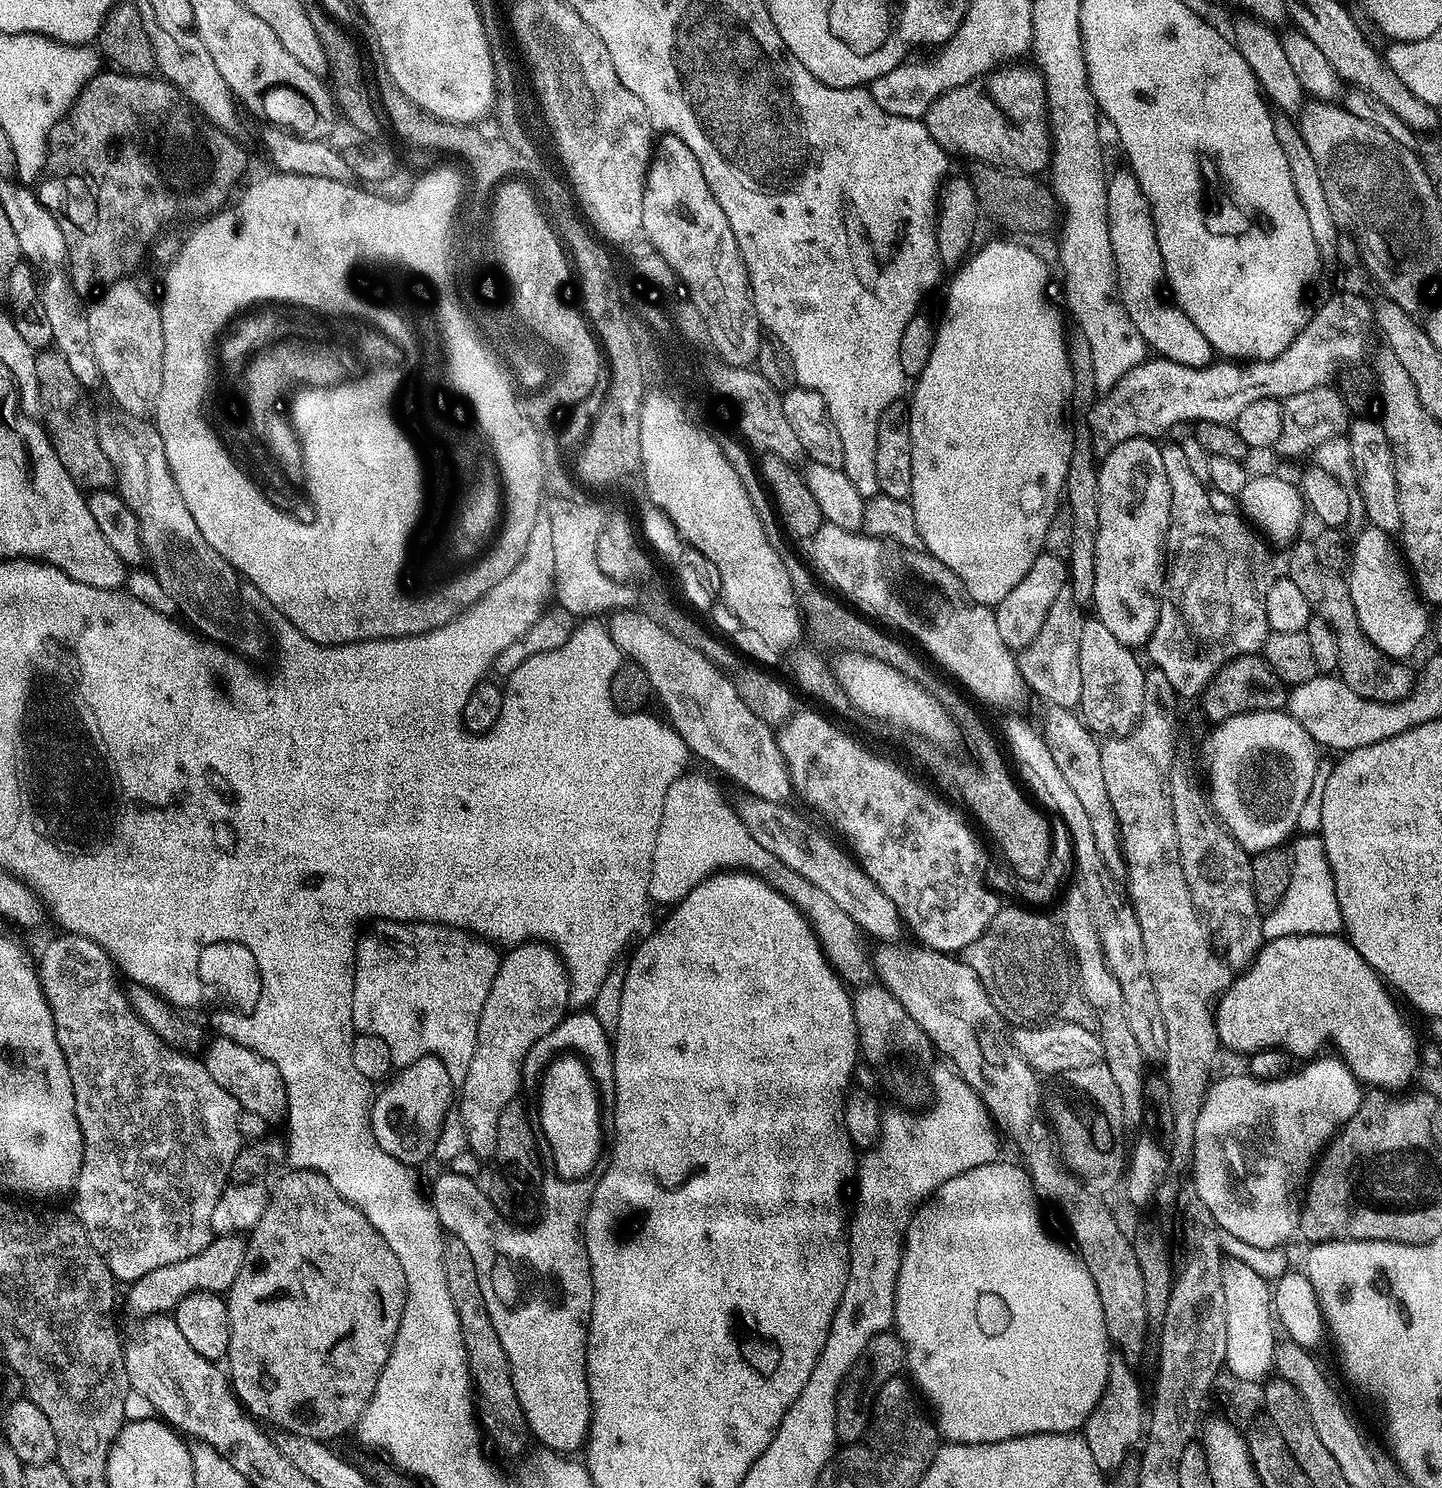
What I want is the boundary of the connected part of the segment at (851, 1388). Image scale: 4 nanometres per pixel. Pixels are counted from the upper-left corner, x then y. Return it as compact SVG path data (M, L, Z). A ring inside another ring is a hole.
M895 1331L879 1332L862 1350L862 1354L854 1362L836 1395L836 1438L841 1445L852 1444L862 1438L868 1429L872 1414L872 1401L876 1392L884 1385L885 1380L893 1379L899 1368L905 1367L904 1344Z

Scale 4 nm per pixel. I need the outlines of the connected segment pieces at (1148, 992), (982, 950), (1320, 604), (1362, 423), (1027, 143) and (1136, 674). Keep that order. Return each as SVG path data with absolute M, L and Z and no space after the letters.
M1014 718L1006 724L1006 740L1015 773L1026 785L1035 803L1049 813L1057 812L1068 827L1068 836L1072 839L1071 859L1074 861L1074 876L1080 879L1078 890L1090 905L1090 915L1094 918L1094 930L1098 930L1098 942L1102 942L1106 966L1110 966L1110 974L1114 974L1118 986L1122 986L1122 1002L1126 1002L1126 1022L1130 1022L1130 1030L1138 1042L1138 1050L1142 1050L1145 1061L1163 1062L1166 1058L1166 1022L1162 1022L1158 994L1154 994L1154 982L1146 966L1142 926L1138 926L1138 918L1129 897L1121 885L1120 888L1116 885L1119 884L1117 877L1110 874L1106 862L1102 862L1102 854L1094 843L1094 833L1086 809L1075 796L1074 789L1066 783L1066 777L1055 763L1043 735L1026 721Z
M1001 906L986 926L984 933L964 948L962 959L978 974L978 982L986 990L990 1002L1005 1021L1012 1026L1047 1026L1049 1024L1077 1024L1083 1028L1095 1029L1096 1015L1076 982L1074 961L1070 955L1064 930L1055 919L1043 916L1043 911L1028 906L1008 908Z
M1306 538L1302 541L1293 543L1287 549L1288 552L1288 572L1286 578L1290 582L1294 582L1294 586L1298 586L1298 590L1302 590L1306 602L1312 607L1313 613L1321 616L1332 628L1333 634L1337 638L1338 644L1338 666L1336 672L1341 680L1346 682L1346 686L1350 686L1350 690L1354 690L1354 694L1358 694L1367 700L1374 702L1386 702L1387 704L1396 704L1402 698L1412 695L1412 686L1416 682L1417 673L1412 672L1412 668L1400 658L1387 656L1382 650L1378 650L1378 646L1374 646L1374 642L1370 642L1370 638L1366 638L1366 634L1362 630L1362 626L1358 622L1358 614L1354 610L1354 602L1350 598L1350 590L1348 589L1347 579L1341 573L1331 572L1322 566L1322 562L1318 562L1318 554L1314 554L1314 546L1312 540Z
M1356 418L1348 425L1346 433L1350 450L1354 453L1356 484L1360 487L1364 515L1371 527L1389 534L1400 531L1400 511L1398 510L1398 482L1394 474L1392 447L1386 438L1386 430L1379 419Z
M1016 66L986 72L976 80L966 82L966 86L958 86L942 94L929 106L922 119L926 130L930 130L930 138L934 138L934 142L953 157L969 156L969 161L992 164L1009 172L1040 174L1043 168L1045 171L1049 167L1052 159L1052 133L1048 127L1044 79L1035 67L1012 67Z
M1085 619L1078 645L1078 666L1082 666L1082 698L1078 715L1097 737L1126 736L1140 719L1146 668L1136 661L1136 656L1137 653L1118 642L1118 638L1114 638L1100 620Z

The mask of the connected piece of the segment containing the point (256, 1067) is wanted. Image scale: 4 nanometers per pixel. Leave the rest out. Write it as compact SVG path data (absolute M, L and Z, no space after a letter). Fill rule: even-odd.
M231 1035L217 1036L211 1042L213 1044L209 1046L208 1053L206 1053L206 1048L202 1056L206 1070L210 1070L210 1078L214 1078L214 1082L218 1082L218 1086L222 1086L222 1090L229 1092L243 1111L258 1114L269 1122L283 1121L288 1115L288 1095L286 1086L282 1082L282 1074L278 1074L278 1066L274 1066L274 1062L262 1058L262 1054L254 1054L254 1050L246 1050L246 1046L238 1046L238 1042L234 1042Z

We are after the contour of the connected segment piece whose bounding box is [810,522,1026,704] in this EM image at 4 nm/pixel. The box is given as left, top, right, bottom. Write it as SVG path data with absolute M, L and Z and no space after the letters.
M827 522L821 524L819 530L812 535L810 547L811 567L817 573L820 571L841 592L839 595L845 601L848 599L850 603L857 604L852 605L857 609L864 608L860 610L865 617L881 625L889 624L884 625L889 629L901 628L905 632L905 637L913 636L950 675L957 676L952 678L959 681L965 689L969 688L967 691L973 697L976 695L988 704L1000 704L1003 700L1008 704L1016 704L1023 698L1026 685L1020 677L1013 649L1008 648L1006 642L1002 642L1001 636L998 635L995 611L989 605L972 603L958 574L954 574L950 566L938 562L938 558L934 558L926 550L907 548L894 543L891 538L866 536L863 531L851 532L842 526L834 526Z

